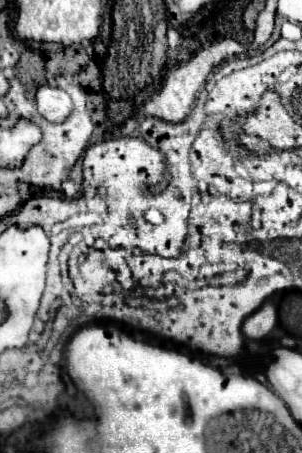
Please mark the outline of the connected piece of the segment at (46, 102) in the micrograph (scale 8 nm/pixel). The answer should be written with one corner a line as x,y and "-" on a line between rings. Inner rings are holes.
39,85
37,87
37,109
47,121
63,123
69,117
73,105
71,105
71,97
63,89
51,87
51,85

